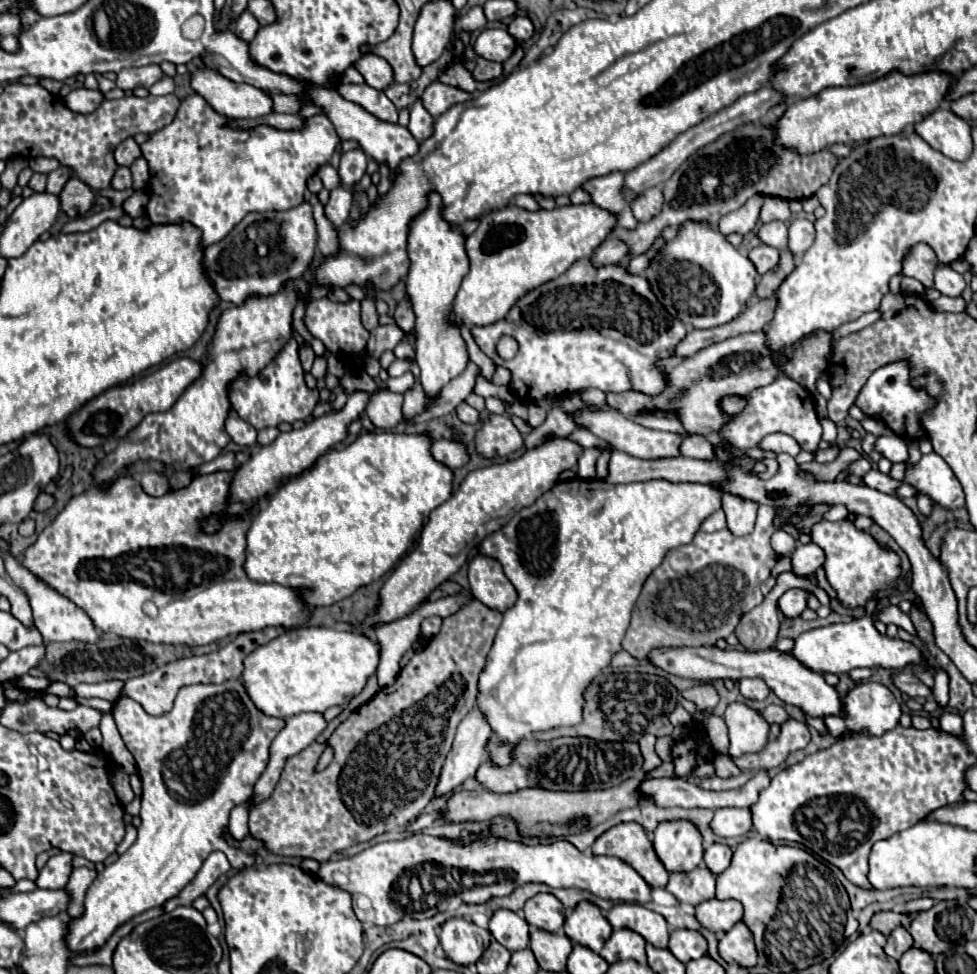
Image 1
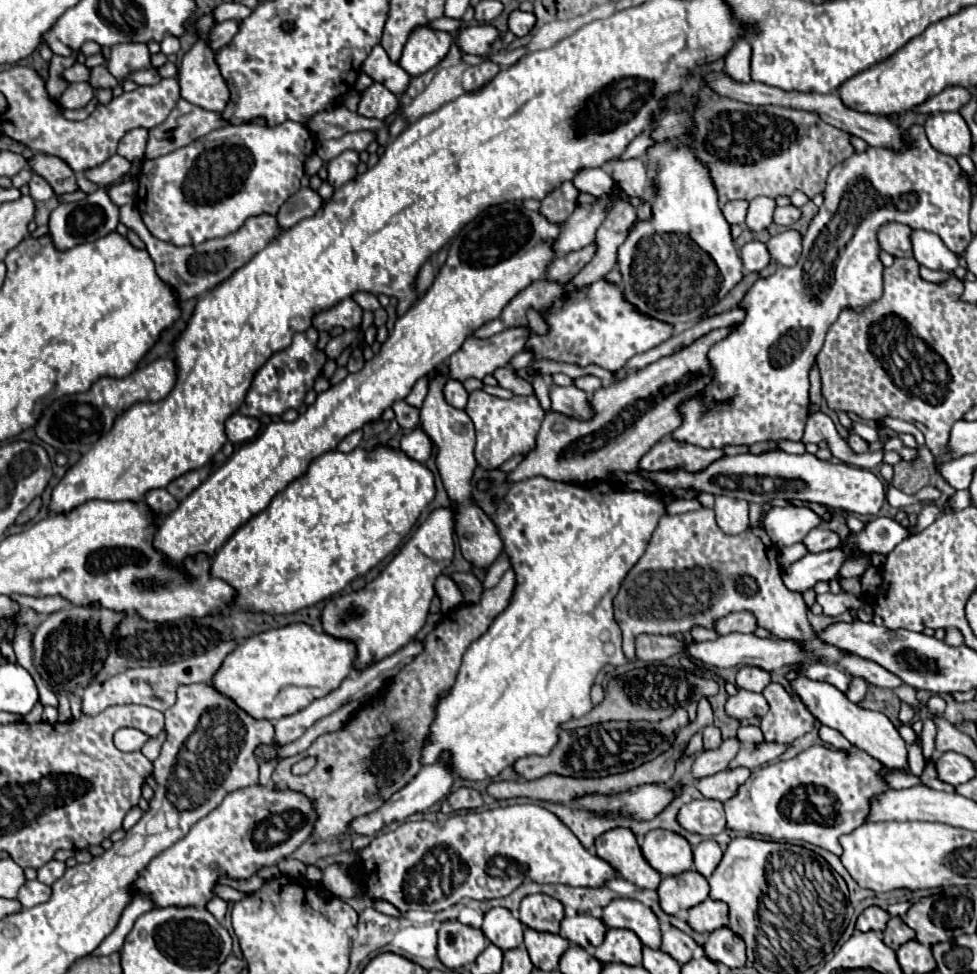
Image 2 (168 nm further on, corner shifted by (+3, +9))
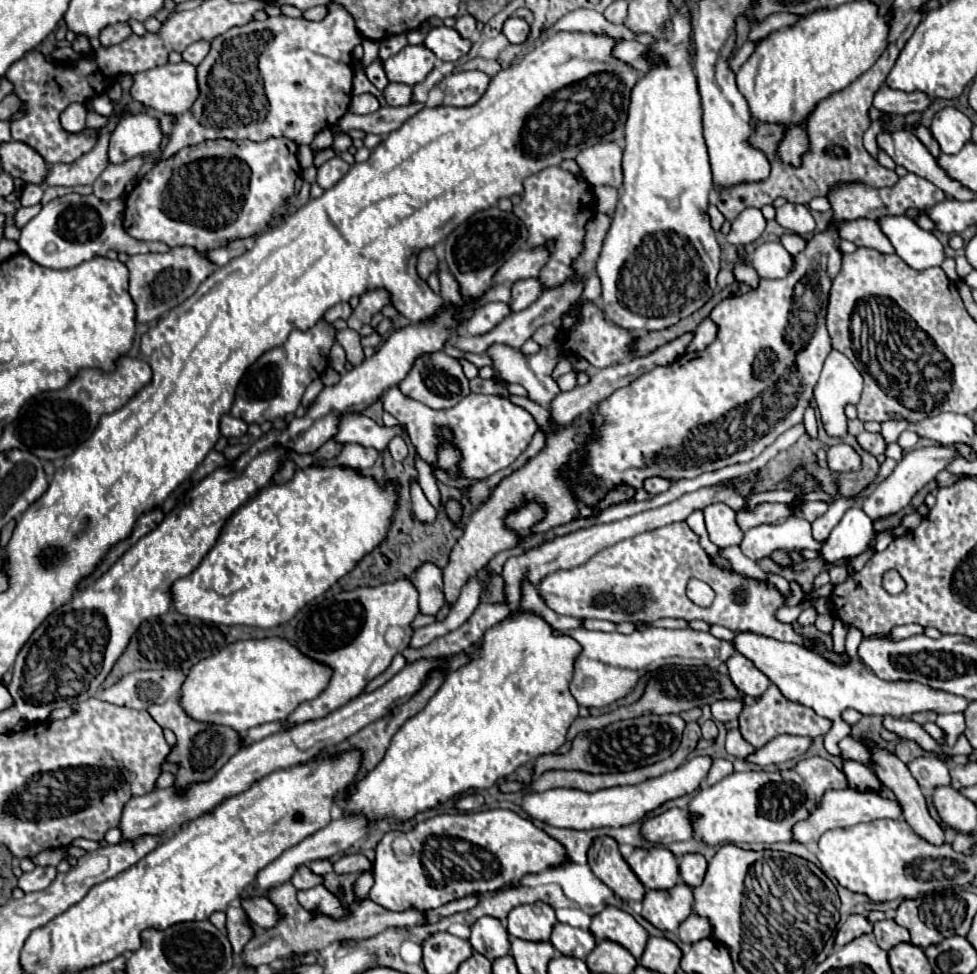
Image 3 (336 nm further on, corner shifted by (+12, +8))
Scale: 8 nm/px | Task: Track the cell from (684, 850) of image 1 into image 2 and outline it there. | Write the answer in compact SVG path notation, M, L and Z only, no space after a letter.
M669 830L649 832L643 840L641 852L661 876L679 876L693 868L691 844Z

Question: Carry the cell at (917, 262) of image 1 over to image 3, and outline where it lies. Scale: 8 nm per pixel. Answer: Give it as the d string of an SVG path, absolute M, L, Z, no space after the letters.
M856 219L840 225L840 237L856 243L858 247L870 247L880 253L894 253L892 243L880 231L880 225L870 219Z

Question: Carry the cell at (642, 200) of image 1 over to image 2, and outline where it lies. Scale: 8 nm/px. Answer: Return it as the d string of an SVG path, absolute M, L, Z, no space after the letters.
M613 158L609 160L611 178L621 186L621 190L629 196L641 196L647 186L647 170L641 158Z

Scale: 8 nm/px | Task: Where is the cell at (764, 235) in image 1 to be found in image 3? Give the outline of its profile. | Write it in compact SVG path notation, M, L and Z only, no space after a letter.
M786 203L776 209L776 221L796 233L796 235L810 235L814 231L814 217L806 205L796 205L796 203Z

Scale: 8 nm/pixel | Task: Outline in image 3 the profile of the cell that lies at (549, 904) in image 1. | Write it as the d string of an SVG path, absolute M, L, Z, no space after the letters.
M542 901L518 905L508 913L508 933L526 941L550 941L554 923L554 909Z

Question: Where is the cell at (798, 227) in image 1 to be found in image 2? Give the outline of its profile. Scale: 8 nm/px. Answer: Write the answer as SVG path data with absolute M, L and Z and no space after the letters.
M795 230L775 234L767 240L767 250L777 266L795 266L801 256L801 234Z

